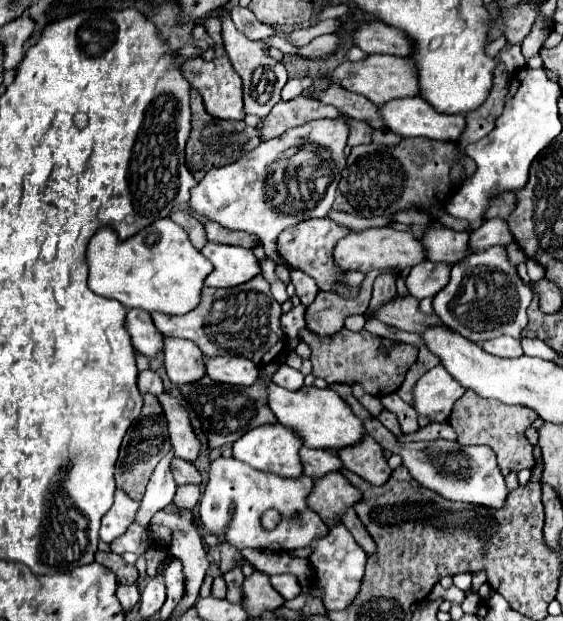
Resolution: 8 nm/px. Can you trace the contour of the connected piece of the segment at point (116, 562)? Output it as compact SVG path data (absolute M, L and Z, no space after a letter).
M96 552L96 562L100 562L102 566L110 568L116 576L118 576L118 584L134 584L138 580L138 570L130 564L126 564L118 554L114 552Z

